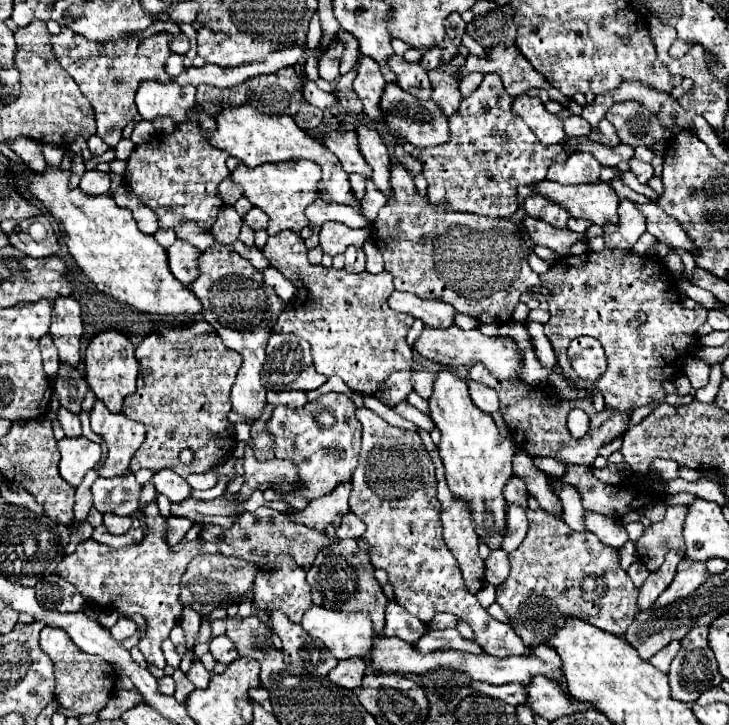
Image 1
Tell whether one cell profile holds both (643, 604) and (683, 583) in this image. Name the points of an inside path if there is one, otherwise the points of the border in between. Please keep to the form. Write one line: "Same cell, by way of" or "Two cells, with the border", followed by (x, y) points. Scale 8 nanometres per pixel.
Two cells, with the border (654, 607), (660, 594), (674, 581), (677, 567), (684, 556)

